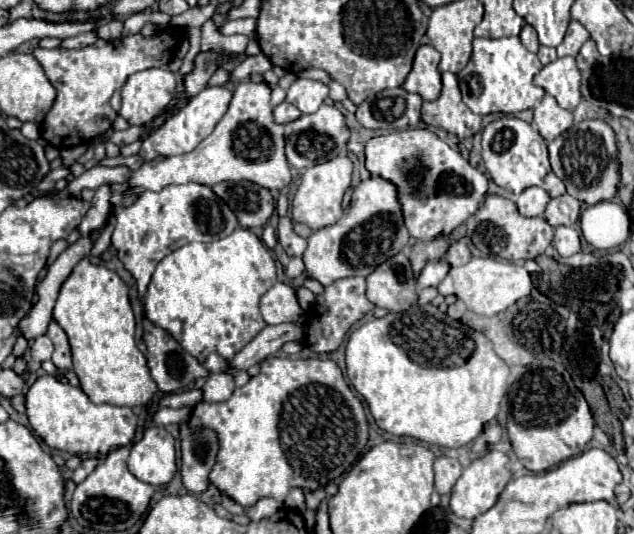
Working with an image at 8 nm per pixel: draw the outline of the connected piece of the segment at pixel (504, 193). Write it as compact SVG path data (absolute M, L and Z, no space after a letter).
M482 173L484 176L488 178L488 190L486 192L486 196L488 194L496 194L498 196L502 196L503 198L508 198L509 200L514 200L514 197L518 197L520 194L514 194L514 192L510 192L510 190L506 190L506 188L502 188L502 186L498 186L494 180L492 180L492 176L488 173Z

